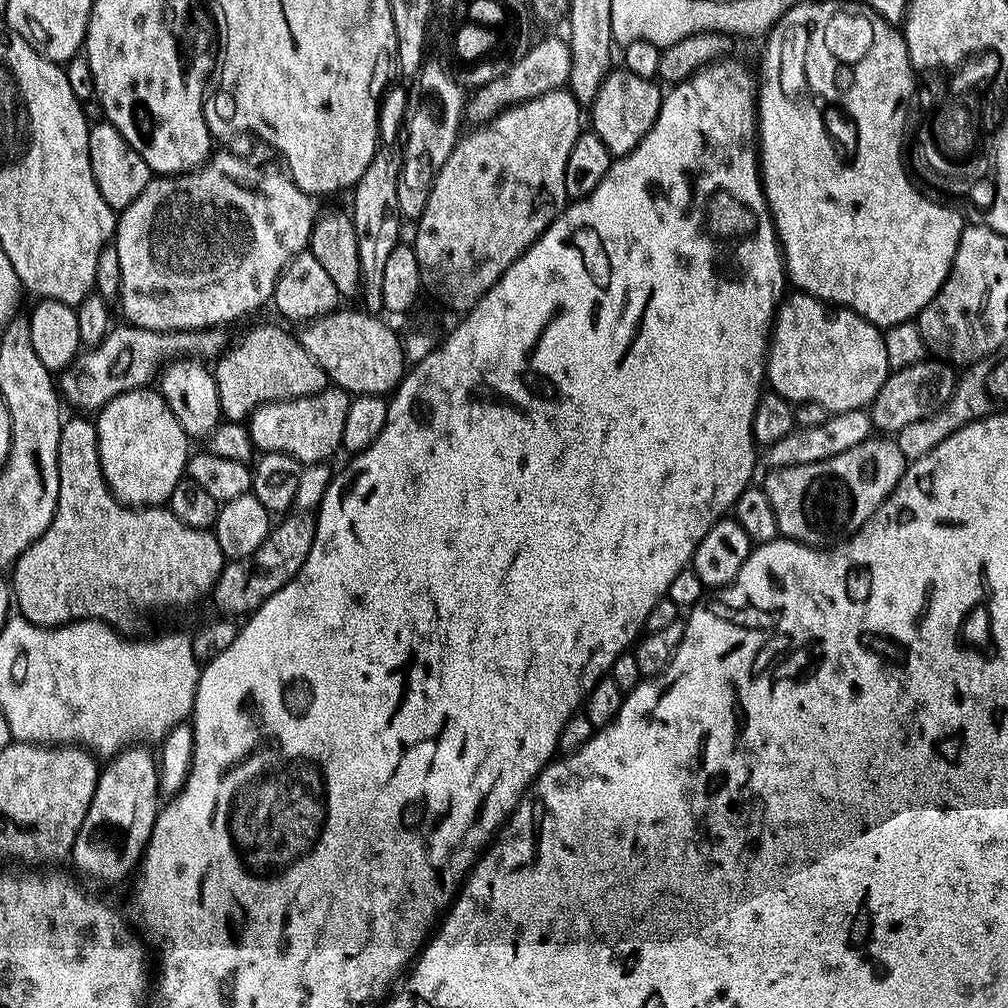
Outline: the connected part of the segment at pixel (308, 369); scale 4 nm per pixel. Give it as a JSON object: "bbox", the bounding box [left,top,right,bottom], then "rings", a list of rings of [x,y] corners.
{"bbox":[214,324,330,422],"rings":[[[260,324],[250,329],[231,348],[232,345],[214,364],[218,402],[224,420],[244,422],[258,406],[275,400],[313,396],[329,387],[330,381],[322,366],[318,366],[318,362],[306,354],[299,339],[293,333],[291,336],[284,328]]]}

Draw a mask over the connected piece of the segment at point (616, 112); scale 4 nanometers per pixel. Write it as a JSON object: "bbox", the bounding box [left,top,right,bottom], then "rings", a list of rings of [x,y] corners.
{"bbox":[590,66,662,158],"rings":[[[623,66],[609,72],[602,82],[594,102],[590,105],[590,128],[598,134],[598,138],[602,138],[602,142],[606,142],[606,150],[610,150],[613,158],[633,152],[638,142],[642,142],[642,138],[646,138],[646,134],[654,126],[662,99],[662,88],[660,92],[656,83],[655,79],[638,78],[638,74]]]}

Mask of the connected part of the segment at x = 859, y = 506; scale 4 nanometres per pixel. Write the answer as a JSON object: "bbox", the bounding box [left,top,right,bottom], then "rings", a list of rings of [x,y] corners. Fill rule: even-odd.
{"bbox":[762,438,905,549],"rings":[[[869,438],[858,446],[850,446],[850,450],[842,450],[842,454],[834,454],[834,458],[822,458],[822,462],[773,468],[762,481],[762,487],[774,510],[777,533],[783,539],[797,540],[799,544],[809,544],[812,548],[821,549],[851,536],[868,523],[874,510],[878,510],[878,506],[890,495],[894,486],[898,486],[905,467],[904,455],[902,450],[898,450],[895,439]]]}

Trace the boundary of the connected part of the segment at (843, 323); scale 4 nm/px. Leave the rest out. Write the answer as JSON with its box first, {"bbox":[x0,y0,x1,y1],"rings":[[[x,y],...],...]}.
{"bbox":[766,290,890,414],"rings":[[[799,290],[793,291],[791,294],[785,295],[783,299],[781,299],[776,310],[776,318],[770,333],[768,355],[766,357],[767,387],[773,392],[782,394],[782,398],[786,398],[796,404],[814,402],[820,406],[824,406],[830,414],[845,412],[846,410],[854,410],[855,408],[867,409],[869,405],[871,405],[872,399],[878,394],[878,390],[882,390],[886,378],[890,375],[890,369],[886,362],[886,342],[884,341],[883,331],[870,321],[863,320],[858,313],[852,312],[849,308],[833,306],[823,300],[819,300],[817,296],[810,296],[807,292]]]}

